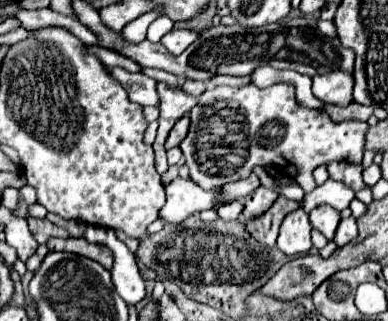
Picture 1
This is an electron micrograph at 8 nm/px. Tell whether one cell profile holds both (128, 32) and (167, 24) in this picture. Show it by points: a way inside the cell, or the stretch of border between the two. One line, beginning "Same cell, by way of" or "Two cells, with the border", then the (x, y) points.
Two cells, with the border (146, 38), (149, 26), (155, 19), (158, 19), (161, 15)

